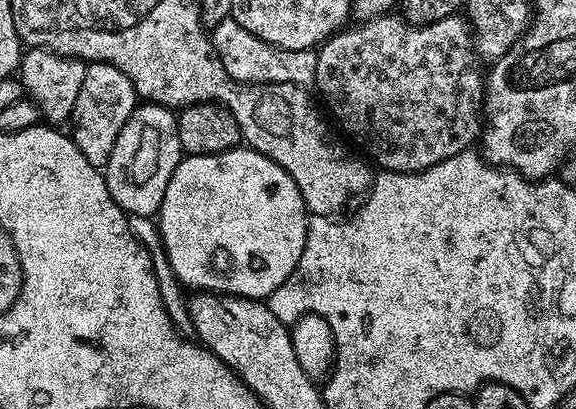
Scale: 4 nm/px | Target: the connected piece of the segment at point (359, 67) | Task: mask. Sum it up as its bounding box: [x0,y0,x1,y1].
[313,16,484,174]

